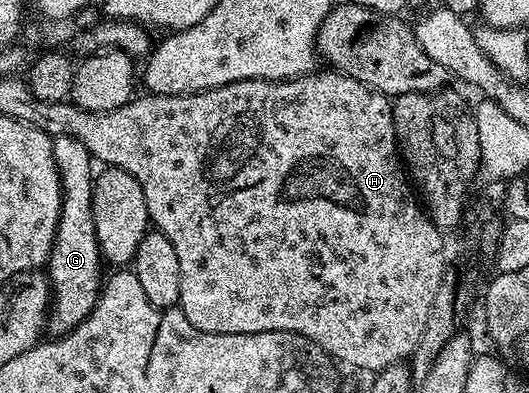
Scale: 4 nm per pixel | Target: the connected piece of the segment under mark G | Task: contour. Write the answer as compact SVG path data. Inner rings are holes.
M67 136L53 137L54 157L56 158L56 166L58 173L62 179L62 213L58 219L58 229L56 230L56 238L54 245L50 251L50 259L48 261L48 279L52 289L52 299L50 301L50 311L48 313L48 328L55 337L65 336L71 332L73 328L80 322L84 322L84 318L90 314L90 311L96 306L99 295L104 287L104 272L102 276L102 268L104 269L104 261L102 251L98 245L96 238L96 226L90 211L92 210L92 190L94 189L95 173L90 172L90 164L92 165L92 157L88 146L84 146L84 142L78 142L76 138L68 138Z

